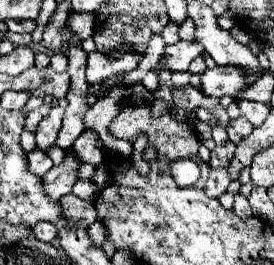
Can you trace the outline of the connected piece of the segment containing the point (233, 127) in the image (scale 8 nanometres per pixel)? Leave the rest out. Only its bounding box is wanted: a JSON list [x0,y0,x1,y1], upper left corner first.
[226,117,252,143]

